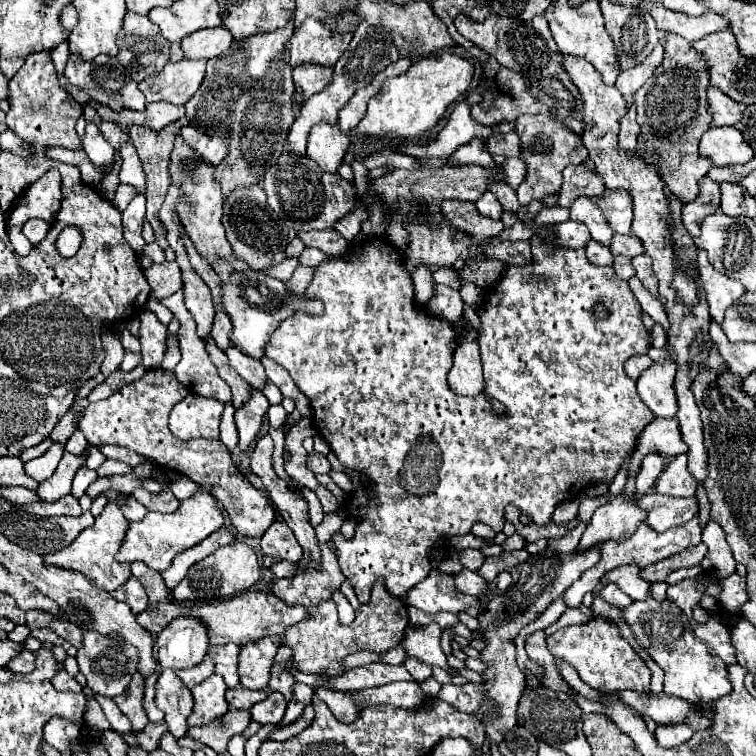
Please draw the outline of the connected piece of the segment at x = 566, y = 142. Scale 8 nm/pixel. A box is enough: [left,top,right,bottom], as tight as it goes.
[515,114,587,206]

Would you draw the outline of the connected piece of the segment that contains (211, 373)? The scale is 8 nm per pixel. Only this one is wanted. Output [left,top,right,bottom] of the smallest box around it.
[161,290,231,402]

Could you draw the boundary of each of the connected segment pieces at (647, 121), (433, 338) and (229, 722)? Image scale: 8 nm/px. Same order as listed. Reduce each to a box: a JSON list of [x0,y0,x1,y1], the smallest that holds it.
[[635,34,711,204],[265,236,651,604],[189,708,251,754]]

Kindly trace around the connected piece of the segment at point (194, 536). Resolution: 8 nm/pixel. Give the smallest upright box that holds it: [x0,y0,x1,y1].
[117,490,223,570]

